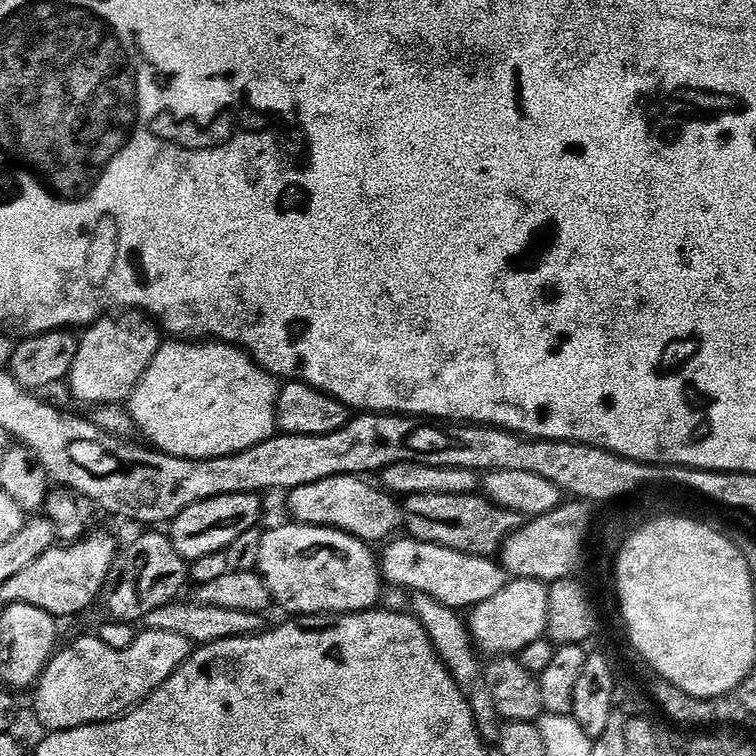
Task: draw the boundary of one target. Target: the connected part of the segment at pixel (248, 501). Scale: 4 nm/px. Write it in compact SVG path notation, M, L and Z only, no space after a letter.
M242 492L240 494L222 494L194 502L182 514L178 514L170 522L170 535L174 550L182 554L182 558L189 562L202 558L206 554L222 552L246 530L257 527L260 520L261 497L255 492Z

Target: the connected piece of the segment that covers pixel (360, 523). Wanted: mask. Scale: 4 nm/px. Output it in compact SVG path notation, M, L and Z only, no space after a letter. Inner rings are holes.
M332 475L321 482L289 489L286 500L287 517L299 524L341 529L367 544L375 544L374 542L386 537L389 539L394 534L394 528L398 528L400 524L399 503L379 485L372 485L364 480L367 479L354 475Z

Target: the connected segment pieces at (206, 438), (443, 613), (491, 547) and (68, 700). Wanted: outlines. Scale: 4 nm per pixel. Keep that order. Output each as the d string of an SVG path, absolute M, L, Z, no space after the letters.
M172 338L161 343L150 366L128 397L126 407L139 435L144 435L143 439L149 445L168 456L209 460L250 450L250 446L258 446L258 442L277 435L276 399L279 393L277 377L265 372L243 348L235 344L181 342Z
M412 592L410 598L412 598L411 615L415 616L416 621L426 630L426 634L432 639L438 658L443 662L446 671L454 678L458 690L462 690L462 698L466 698L474 714L474 722L481 738L485 742L499 741L502 721L496 712L494 698L490 698L490 686L486 686L482 660L480 664L481 657L478 655L476 645L472 642L472 633L468 630L465 617L457 609L446 607L442 602L430 598L430 594L425 592Z
M414 494L405 496L402 500L402 524L404 528L408 527L407 535L411 539L446 546L450 550L458 550L471 556L495 557L509 534L516 531L521 523L522 517L517 512L499 508L483 494Z
M151 630L141 631L126 650L110 650L95 635L63 648L49 660L34 688L36 716L49 733L123 716L188 663L194 651L192 641L182 638L182 634Z

